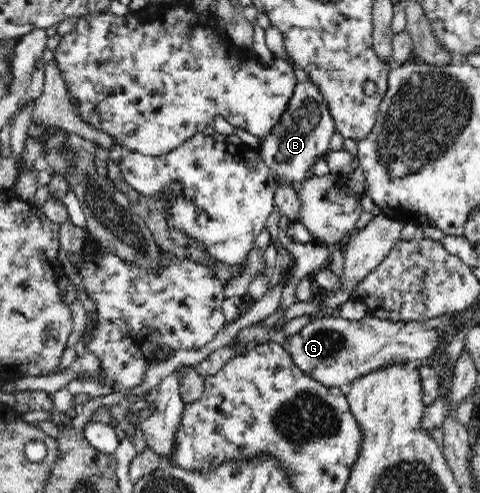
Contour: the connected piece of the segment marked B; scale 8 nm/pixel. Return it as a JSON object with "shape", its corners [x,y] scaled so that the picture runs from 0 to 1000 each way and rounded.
{"shape":[[[652,164],[623,166],[588,245],[560,278],[542,282],[540,310],[565,345],[573,371],[602,369],[623,381],[627,369],[648,359],[652,335],[688,306],[690,276],[700,270],[700,247],[683,221],[667,176]]]}

